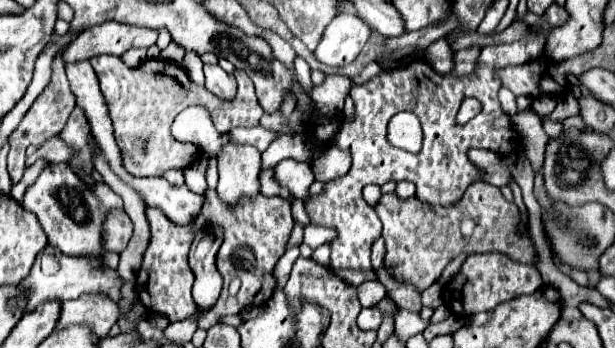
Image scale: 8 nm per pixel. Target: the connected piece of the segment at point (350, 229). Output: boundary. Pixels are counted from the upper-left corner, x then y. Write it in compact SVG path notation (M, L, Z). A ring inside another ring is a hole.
M531 25L531 35L523 37L519 41L513 43L505 43L505 45L495 45L495 47L483 47L477 61L475 61L475 71L471 75L463 75L463 77L445 77L437 71L433 71L427 61L411 61L409 65L401 67L401 69L389 69L389 71L381 71L379 75L375 75L371 81L367 81L365 85L357 85L351 91L351 99L355 103L355 119L353 123L339 123L339 131L333 137L333 143L339 145L341 149L349 149L351 151L352 163L347 175L337 177L333 181L327 183L327 193L319 195L319 197L311 197L305 207L307 213L311 217L313 225L323 225L323 227L333 227L337 229L337 239L331 241L331 269L339 271L339 269L371 269L369 263L369 255L371 255L371 245L375 239L381 237L381 221L377 219L377 213L363 213L363 207L367 207L363 203L361 197L361 189L365 185L385 185L389 181L413 181L417 187L417 199L429 203L429 205L451 205L457 203L463 197L463 191L469 187L469 183L477 181L481 176L481 171L473 167L473 163L467 157L469 149L485 149L485 151L493 151L497 155L509 155L513 151L517 151L517 139L519 133L513 129L511 119L507 115L503 115L501 111L501 103L497 99L497 89L501 89L501 79L497 77L497 69L509 67L509 65L523 65L529 63L533 59L539 59L543 53L543 45L545 45L545 31L539 25ZM465 97L475 97L481 101L481 113L477 117L473 117L471 121L467 121L465 125L457 125L457 111L459 111L459 103ZM399 111L411 111L419 117L421 127L423 127L423 149L421 153L407 153L403 149L393 147L387 141L387 123L389 119L399 113Z

